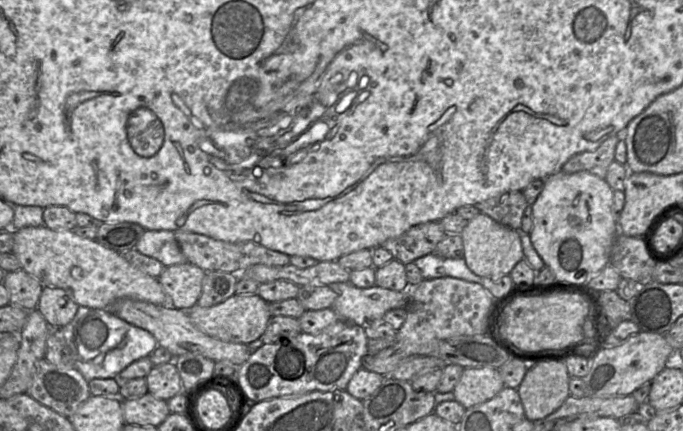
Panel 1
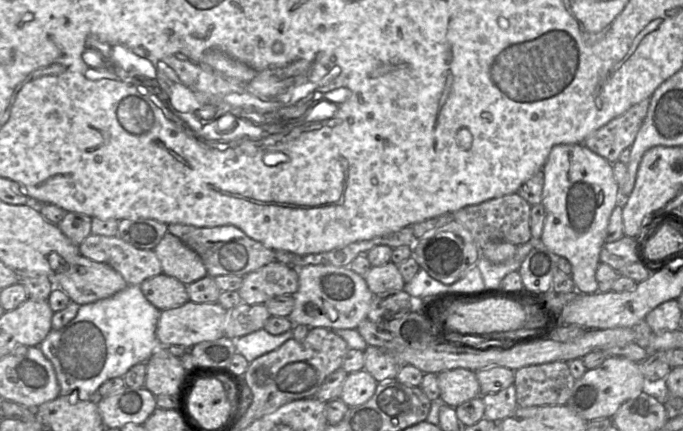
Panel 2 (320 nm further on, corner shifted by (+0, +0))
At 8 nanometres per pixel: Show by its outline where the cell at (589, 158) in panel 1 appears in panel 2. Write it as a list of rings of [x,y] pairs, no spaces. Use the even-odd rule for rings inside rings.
[[[650,99],[633,105],[585,138],[583,145],[610,163],[618,161],[624,149],[630,148],[646,117]]]

